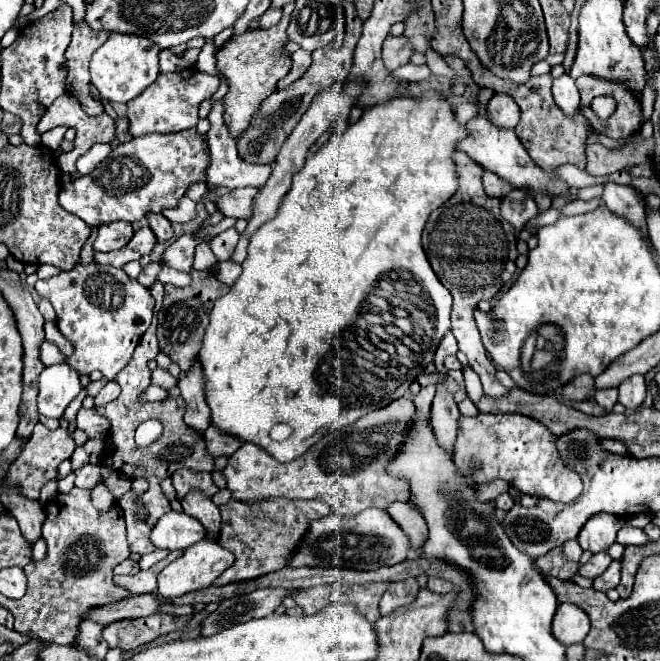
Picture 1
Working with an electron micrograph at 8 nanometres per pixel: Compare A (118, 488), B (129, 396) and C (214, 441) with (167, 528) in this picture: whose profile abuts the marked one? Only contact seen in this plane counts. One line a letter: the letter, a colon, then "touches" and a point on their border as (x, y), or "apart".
A: apart
B: touches (153, 527)
C: apart

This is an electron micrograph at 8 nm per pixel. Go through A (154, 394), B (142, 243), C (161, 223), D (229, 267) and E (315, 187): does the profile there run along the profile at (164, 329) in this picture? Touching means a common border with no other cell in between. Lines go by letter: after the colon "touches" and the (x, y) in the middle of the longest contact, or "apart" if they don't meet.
A: apart
B: apart
C: apart
D: touches (219, 279)
E: touches (208, 321)

